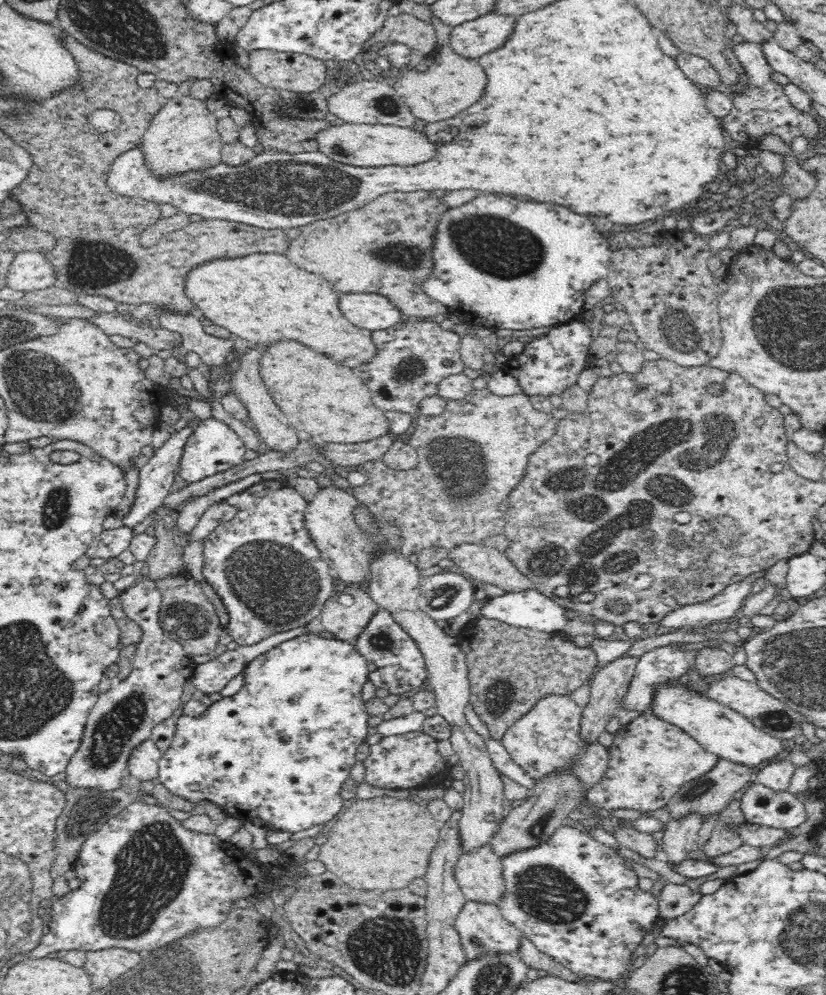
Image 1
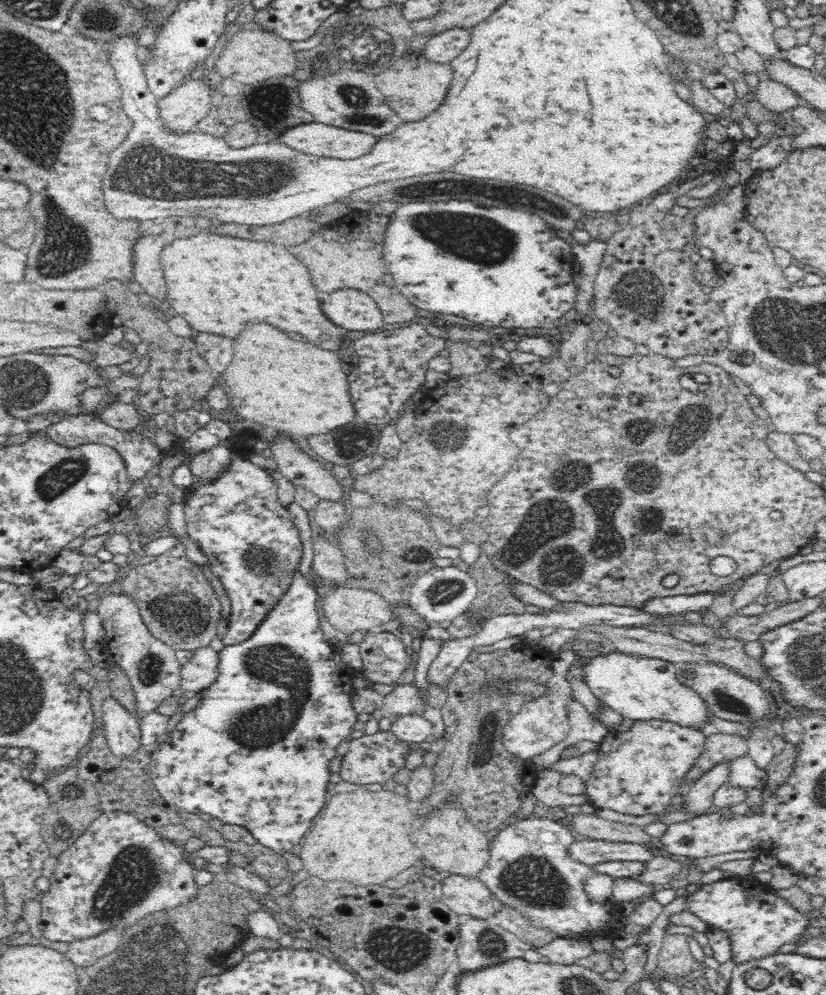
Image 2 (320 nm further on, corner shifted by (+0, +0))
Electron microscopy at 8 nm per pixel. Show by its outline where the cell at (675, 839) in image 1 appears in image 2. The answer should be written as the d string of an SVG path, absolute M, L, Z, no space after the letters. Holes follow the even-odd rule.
M720 762L712 770L702 774L690 791L684 796L682 811L688 811L697 817L705 815L712 808L714 792L727 784L730 775L731 762Z

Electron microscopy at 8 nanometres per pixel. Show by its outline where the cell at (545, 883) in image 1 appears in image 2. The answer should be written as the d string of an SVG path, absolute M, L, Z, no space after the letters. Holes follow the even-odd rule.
M543 811L526 819L515 820L492 835L490 858L487 865L479 872L478 878L493 893L502 907L514 907L528 919L528 922L538 927L546 927L556 933L556 937L572 938L574 934L590 932L590 935L583 934L583 940L590 942L595 936L614 938L621 931L623 932L624 927L615 929L609 927L606 922L615 921L626 924L626 918L621 916L622 904L616 900L598 903L584 893L583 882L597 872L592 866L582 864L569 856L569 844L576 841L573 835L567 823L553 821Z

